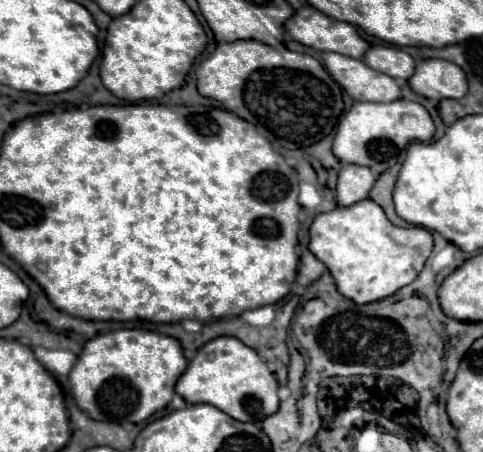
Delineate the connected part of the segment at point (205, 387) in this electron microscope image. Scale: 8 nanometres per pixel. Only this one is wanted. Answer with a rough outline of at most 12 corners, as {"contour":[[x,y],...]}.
{"contour":[[241,340],[203,344],[175,392],[239,422],[279,408],[277,378]]}

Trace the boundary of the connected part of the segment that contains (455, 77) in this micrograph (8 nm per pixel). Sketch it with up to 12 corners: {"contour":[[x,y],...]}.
{"contour":[[423,60],[409,86],[415,94],[463,98],[463,70],[447,60]]}

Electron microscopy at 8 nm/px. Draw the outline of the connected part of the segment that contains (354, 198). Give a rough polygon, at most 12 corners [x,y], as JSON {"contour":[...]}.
{"contour":[[343,164],[337,204],[365,200],[377,176],[365,166]]}

